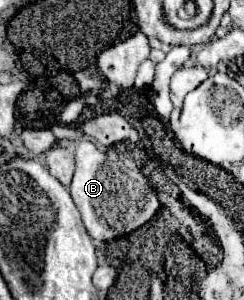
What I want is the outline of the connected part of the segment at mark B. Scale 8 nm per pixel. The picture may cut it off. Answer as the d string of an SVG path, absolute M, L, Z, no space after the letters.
M81 139L77 143L75 157L77 157L77 167L73 181L69 185L69 193L81 211L87 233L95 241L117 239L139 229L161 207L155 189L149 185L149 181L137 167L135 169L119 167L117 163L109 161L109 157L101 153L93 141Z

